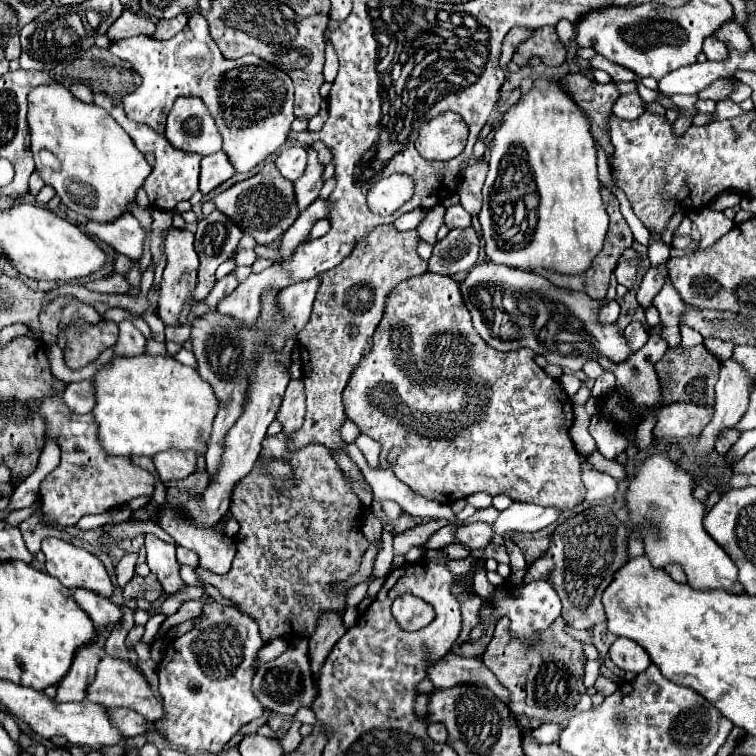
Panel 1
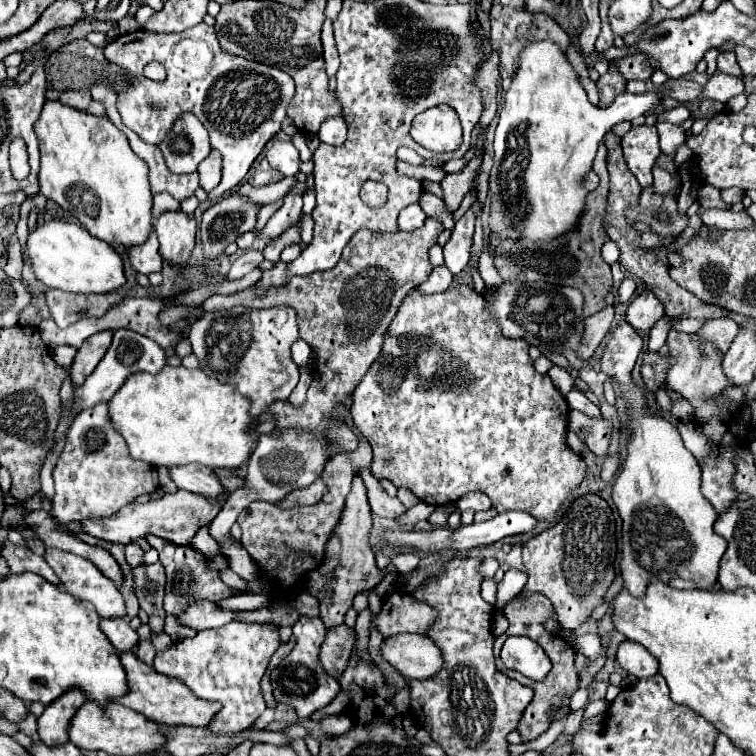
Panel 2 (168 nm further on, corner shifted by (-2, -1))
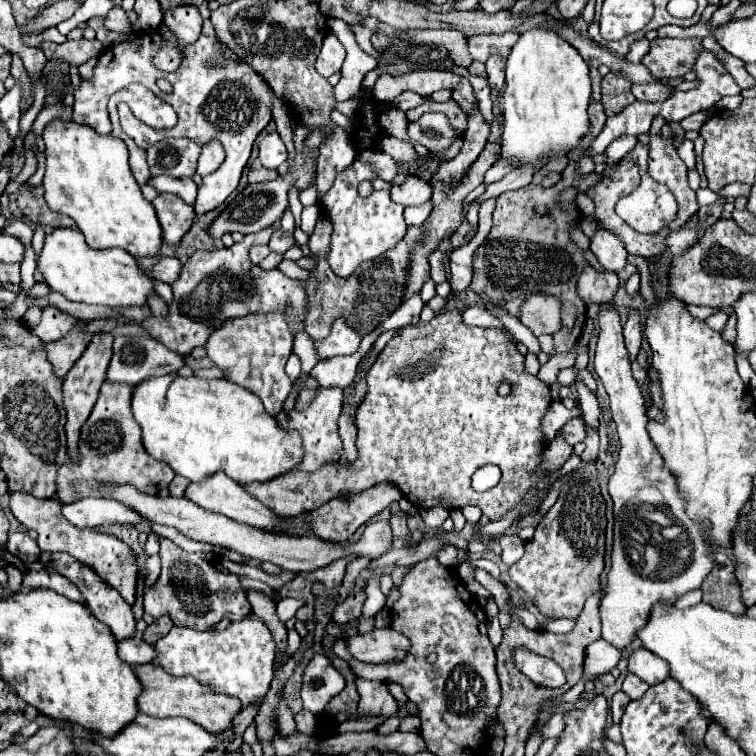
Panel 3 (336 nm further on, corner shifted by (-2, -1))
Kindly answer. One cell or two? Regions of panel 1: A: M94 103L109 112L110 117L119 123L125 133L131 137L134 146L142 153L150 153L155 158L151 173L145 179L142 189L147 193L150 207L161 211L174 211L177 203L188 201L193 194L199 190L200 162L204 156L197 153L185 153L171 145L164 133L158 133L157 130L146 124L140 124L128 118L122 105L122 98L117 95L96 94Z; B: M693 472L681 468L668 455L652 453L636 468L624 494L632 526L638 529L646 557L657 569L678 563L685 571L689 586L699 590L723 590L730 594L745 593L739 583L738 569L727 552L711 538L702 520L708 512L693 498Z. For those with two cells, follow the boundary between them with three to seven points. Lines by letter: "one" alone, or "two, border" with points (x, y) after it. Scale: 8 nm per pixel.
A: one
B: one

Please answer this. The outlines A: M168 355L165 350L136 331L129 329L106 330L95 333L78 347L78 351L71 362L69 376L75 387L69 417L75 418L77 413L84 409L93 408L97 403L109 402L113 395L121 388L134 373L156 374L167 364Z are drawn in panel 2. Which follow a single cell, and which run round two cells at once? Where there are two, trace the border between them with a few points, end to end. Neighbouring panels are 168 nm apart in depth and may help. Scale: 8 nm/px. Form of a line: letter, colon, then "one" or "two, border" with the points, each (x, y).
A: two, border (114, 331), (110, 345), (96, 367), (84, 380), (83, 384), (75, 390)

